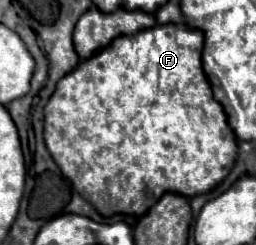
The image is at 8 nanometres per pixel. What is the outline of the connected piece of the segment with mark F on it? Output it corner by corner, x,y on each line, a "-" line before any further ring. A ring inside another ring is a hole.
155,25
151,29
143,29
135,35
123,35
111,41
111,45
107,45
101,53
97,53
95,57
79,63
79,67
75,71
71,71
69,75
65,75
59,83
55,93
51,95
51,99
45,105
45,145
49,149
49,153
53,155
55,163
59,165
61,173
73,183
73,187
105,217
109,215
145,215
149,211
149,207
153,207
163,193
177,193
183,197
195,197
201,193
207,193
209,189
213,189
217,183
221,183
237,157
237,139
235,133
231,131
231,127
227,125
227,115
223,111
223,107
213,99
213,91
211,85
203,73
201,67
201,51
203,51
203,33
201,31
193,31
187,27
179,27
179,25

